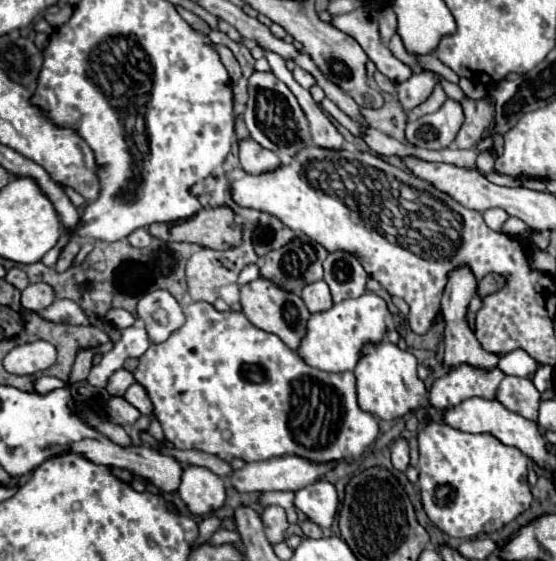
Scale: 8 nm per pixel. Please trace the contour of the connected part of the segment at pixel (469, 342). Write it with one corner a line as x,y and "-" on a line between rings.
462,266
460,270
452,270
450,274
450,280
448,280
448,286
444,290
444,296
442,296
442,314
444,314
444,322
446,322
446,330
444,330
444,336
446,336
446,352
444,352
444,366
448,370
454,370
458,368
460,364
468,364
468,366
476,366
480,370
494,370
498,366
498,360
496,354
488,354
486,350
480,350
480,344
476,342
476,336
474,332
468,328
466,324
466,306
476,294
477,280
473,274
468,274
468,268

